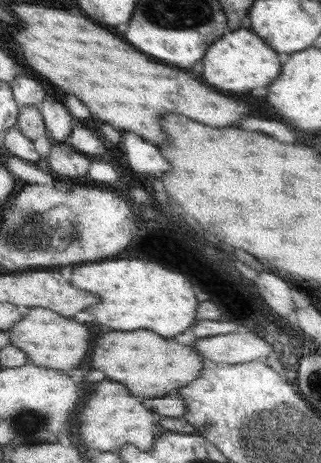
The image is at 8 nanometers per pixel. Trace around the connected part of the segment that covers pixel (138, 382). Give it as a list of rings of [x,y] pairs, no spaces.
[[[108,331],[96,335],[96,345],[92,347],[90,357],[92,369],[102,371],[106,379],[122,383],[134,397],[141,398],[159,398],[177,393],[179,387],[195,380],[206,364],[192,345],[188,347],[152,331]]]

